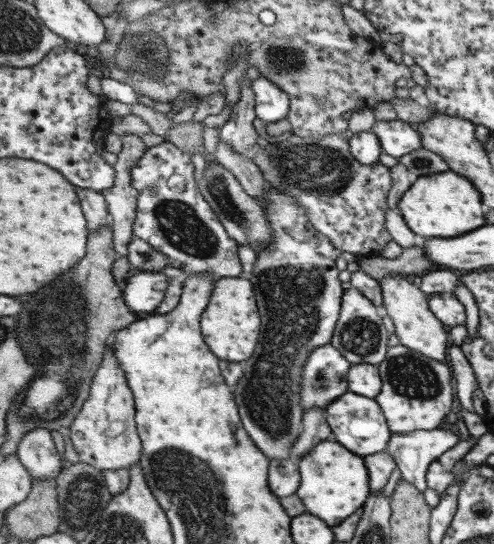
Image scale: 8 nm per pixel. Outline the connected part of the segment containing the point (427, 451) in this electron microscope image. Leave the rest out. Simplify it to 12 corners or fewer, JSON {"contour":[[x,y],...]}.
{"contour":[[441,427],[393,434],[386,451],[423,491],[429,464],[461,439]]}

